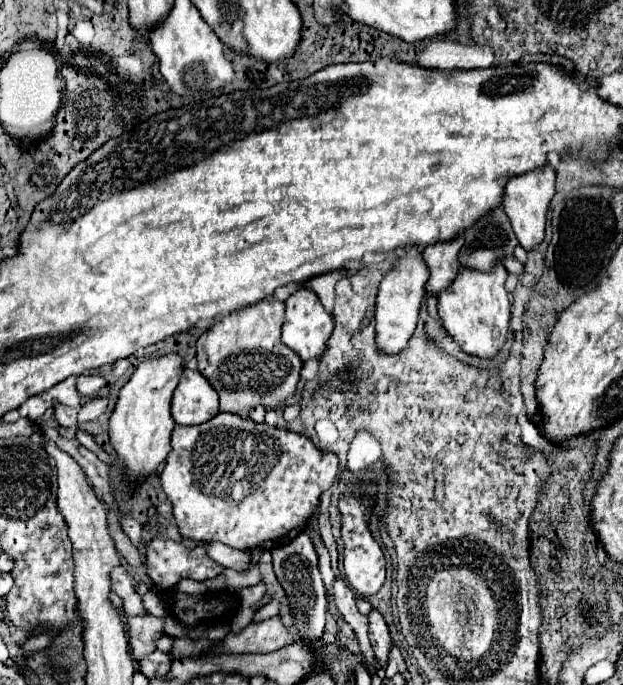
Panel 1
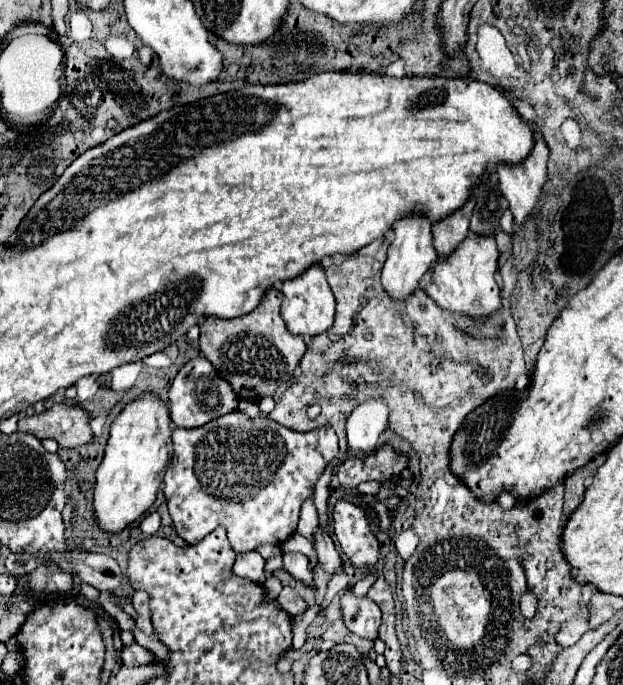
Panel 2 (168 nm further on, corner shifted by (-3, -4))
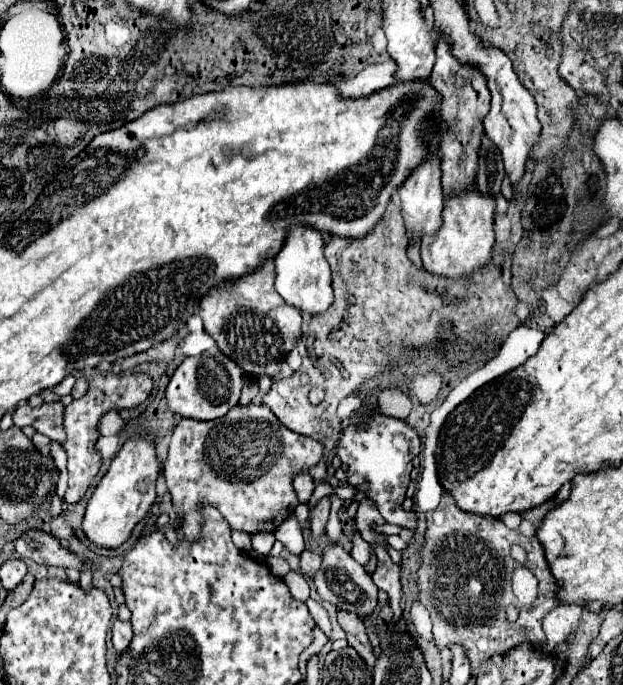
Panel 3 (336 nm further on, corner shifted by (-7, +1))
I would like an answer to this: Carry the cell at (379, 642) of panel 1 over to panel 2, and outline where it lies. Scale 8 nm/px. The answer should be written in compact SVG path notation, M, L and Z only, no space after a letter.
M349 592L341 598L341 608L343 608L345 626L353 634L369 638L369 640L375 640L379 636L381 610L367 596L365 598L355 598L353 592Z

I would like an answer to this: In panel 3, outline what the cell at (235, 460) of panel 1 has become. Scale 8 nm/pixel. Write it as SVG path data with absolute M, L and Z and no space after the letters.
M235 405L223 417L213 421L197 421L197 419L181 419L171 435L167 459L163 463L163 477L167 489L171 493L171 501L175 511L183 513L181 533L195 541L201 533L201 509L199 503L211 503L217 507L231 529L247 531L247 533L261 533L261 531L275 531L287 515L295 511L299 505L295 489L293 489L293 475L309 471L323 455L323 445L309 437L291 433L285 425L279 425L279 419L265 407L265 405Z

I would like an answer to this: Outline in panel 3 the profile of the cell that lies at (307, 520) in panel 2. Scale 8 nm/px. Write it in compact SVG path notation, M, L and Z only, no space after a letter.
M297 473L293 477L293 489L299 497L299 503L307 503L309 497L313 495L313 489L315 489L315 481L309 473Z

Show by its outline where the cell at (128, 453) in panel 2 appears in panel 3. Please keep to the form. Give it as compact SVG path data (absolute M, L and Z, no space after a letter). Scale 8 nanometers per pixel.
M151 435L131 437L113 459L109 471L99 481L93 497L87 503L83 517L83 533L101 549L121 547L133 533L135 525L145 517L155 501L155 481L159 477L157 451Z

